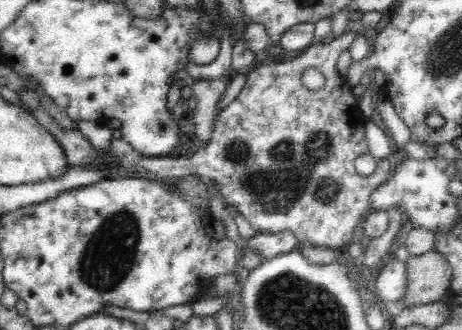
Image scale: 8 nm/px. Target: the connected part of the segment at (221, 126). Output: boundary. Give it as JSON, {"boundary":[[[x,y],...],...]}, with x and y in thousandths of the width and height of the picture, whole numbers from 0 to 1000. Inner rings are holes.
{"boundary":[[[747,94],[719,130],[695,136],[688,124],[649,173],[634,185],[610,185],[584,200],[558,200],[535,224],[532,252],[515,294],[472,339],[461,406],[450,436],[435,445],[413,479],[390,467],[364,473],[312,476],[268,418],[242,418],[238,445],[214,458],[173,400],[141,394],[121,364],[97,342],[97,330],[58,336],[82,373],[97,385],[134,442],[149,506],[197,506],[223,518],[236,539],[294,536],[303,542],[364,545],[398,539],[422,527],[437,542],[457,545],[463,570],[489,621],[511,627],[537,667],[554,709],[600,709],[623,697],[636,709],[643,739],[671,739],[684,748],[723,752],[749,745],[779,721],[779,682],[799,642],[797,597],[805,573],[823,564],[844,530],[838,491],[816,494],[814,518],[799,536],[784,536],[766,509],[766,482],[794,467],[790,355],[777,330],[764,267],[751,252],[727,206],[734,167],[758,148],[775,100]],[[671,206],[690,230],[701,258],[693,276],[675,279],[658,264],[654,221]]]}

